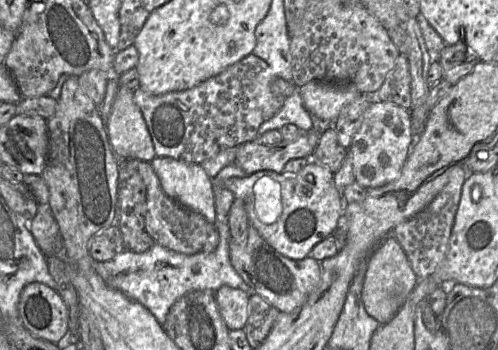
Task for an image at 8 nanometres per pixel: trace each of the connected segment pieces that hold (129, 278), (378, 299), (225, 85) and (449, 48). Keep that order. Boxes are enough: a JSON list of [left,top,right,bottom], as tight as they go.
[[94,164,253,326],[362,234,418,324],[134,53,287,165],[435,42,479,85]]

